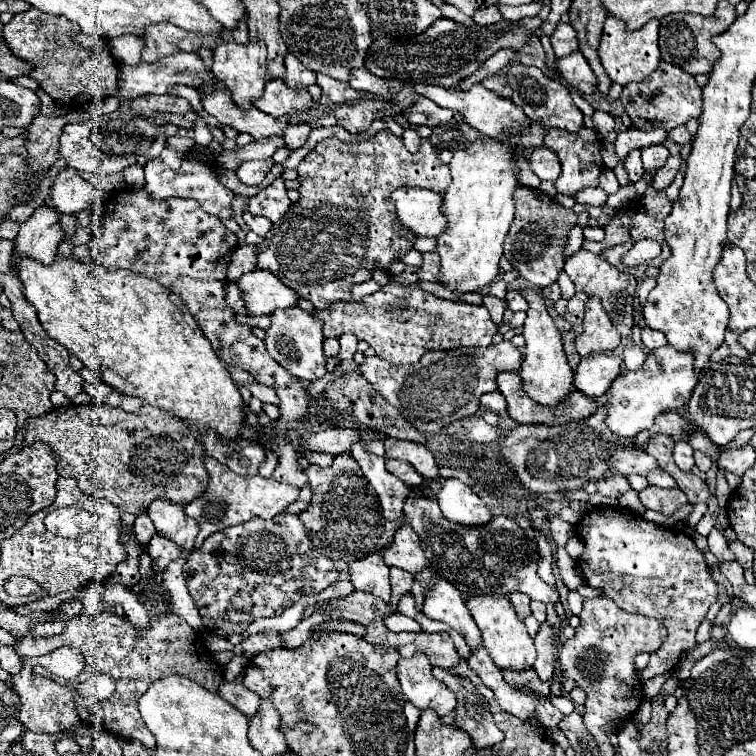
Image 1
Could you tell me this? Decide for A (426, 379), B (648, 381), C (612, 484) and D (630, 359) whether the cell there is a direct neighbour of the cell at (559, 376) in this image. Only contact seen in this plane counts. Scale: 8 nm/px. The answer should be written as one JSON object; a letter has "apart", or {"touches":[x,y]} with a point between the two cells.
{"A":{"touches":[521,360]},"B":"apart","C":"apart","D":"apart"}

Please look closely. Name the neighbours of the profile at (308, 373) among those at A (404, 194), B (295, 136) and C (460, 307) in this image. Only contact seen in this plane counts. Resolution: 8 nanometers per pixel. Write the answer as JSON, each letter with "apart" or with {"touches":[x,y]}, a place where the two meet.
{"A":"apart","B":"apart","C":{"touches":[322,324]}}

